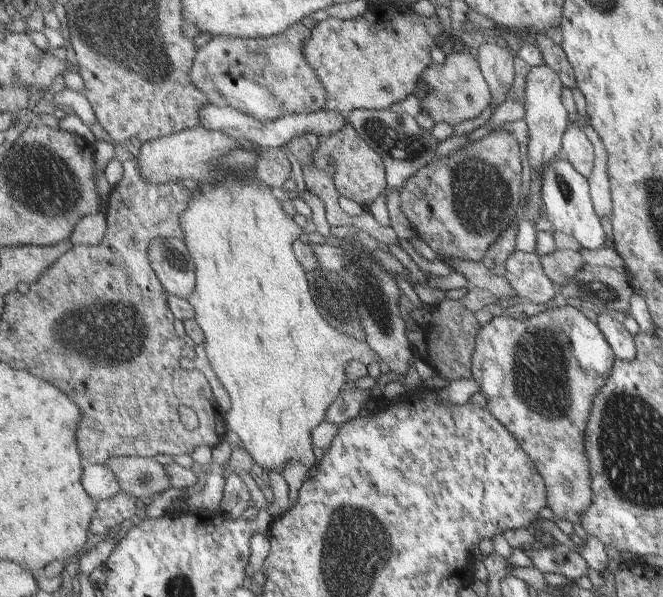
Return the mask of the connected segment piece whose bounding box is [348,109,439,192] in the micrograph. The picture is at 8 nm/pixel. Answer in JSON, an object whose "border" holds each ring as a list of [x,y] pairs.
{"border":[[[387,109],[355,110],[355,114],[349,114],[348,122],[373,153],[381,157],[387,186],[398,192],[410,176],[436,159],[436,146],[439,143],[429,132],[420,130],[415,119],[407,114],[395,114]]]}

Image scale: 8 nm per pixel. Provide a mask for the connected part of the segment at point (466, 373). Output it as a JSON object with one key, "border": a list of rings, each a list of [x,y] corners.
{"border":[[[399,292],[396,298],[398,312],[406,332],[406,338],[415,358],[425,360],[433,375],[443,376],[449,382],[470,378],[470,358],[474,349],[474,338],[481,326],[478,325],[474,313],[466,309],[461,302],[444,298],[434,307],[409,304],[405,294]]]}

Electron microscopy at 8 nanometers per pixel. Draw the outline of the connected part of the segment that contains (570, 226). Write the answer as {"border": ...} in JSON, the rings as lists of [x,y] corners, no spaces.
{"border":[[[563,155],[554,158],[540,170],[540,202],[543,212],[555,231],[571,235],[583,248],[589,250],[601,248],[604,244],[604,233],[598,216],[595,214],[588,182]]]}

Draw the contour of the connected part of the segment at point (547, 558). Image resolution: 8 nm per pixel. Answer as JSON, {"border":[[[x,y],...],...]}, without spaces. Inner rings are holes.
{"border":[[[559,543],[541,549],[522,550],[529,558],[532,566],[539,572],[550,572],[560,575],[560,578],[579,581],[586,577],[588,564],[578,552],[572,551]]]}

